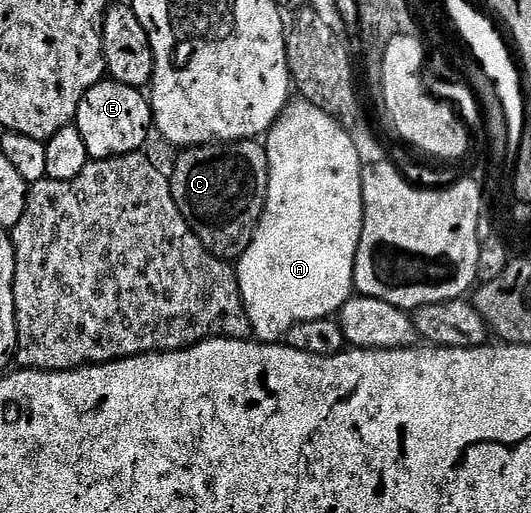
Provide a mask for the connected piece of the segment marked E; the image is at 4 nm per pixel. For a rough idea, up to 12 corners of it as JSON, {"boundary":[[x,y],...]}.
{"boundary":[[101,81],[74,125],[89,160],[139,152],[153,134],[141,89]]}

